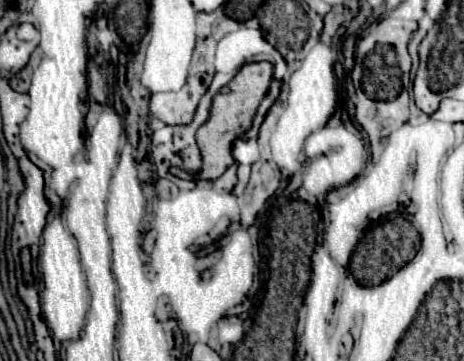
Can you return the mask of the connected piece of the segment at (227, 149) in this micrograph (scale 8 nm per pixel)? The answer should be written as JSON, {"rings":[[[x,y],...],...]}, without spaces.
{"rings":[[[250,62],[240,68],[240,72],[214,96],[212,110],[208,122],[196,132],[196,140],[202,152],[202,172],[198,174],[202,180],[214,180],[220,178],[230,164],[234,164],[232,158],[232,144],[236,138],[240,138],[244,132],[250,130],[252,120],[256,116],[256,110],[266,96],[272,82],[272,64],[270,62]]]}

